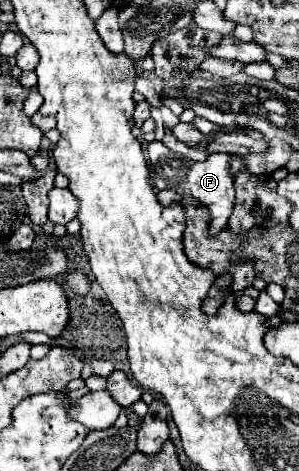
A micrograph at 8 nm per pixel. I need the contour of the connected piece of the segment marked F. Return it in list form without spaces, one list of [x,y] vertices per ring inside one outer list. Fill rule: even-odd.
[[[155,140],[147,146],[147,156],[149,156],[149,170],[151,170],[155,190],[175,190],[181,196],[195,198],[209,212],[209,232],[217,236],[221,230],[225,230],[233,210],[233,202],[235,202],[233,176],[229,170],[229,160],[231,160],[229,154],[223,154],[223,152],[211,154],[205,162],[195,162],[195,164],[179,162],[177,154],[165,148],[163,142]]]

